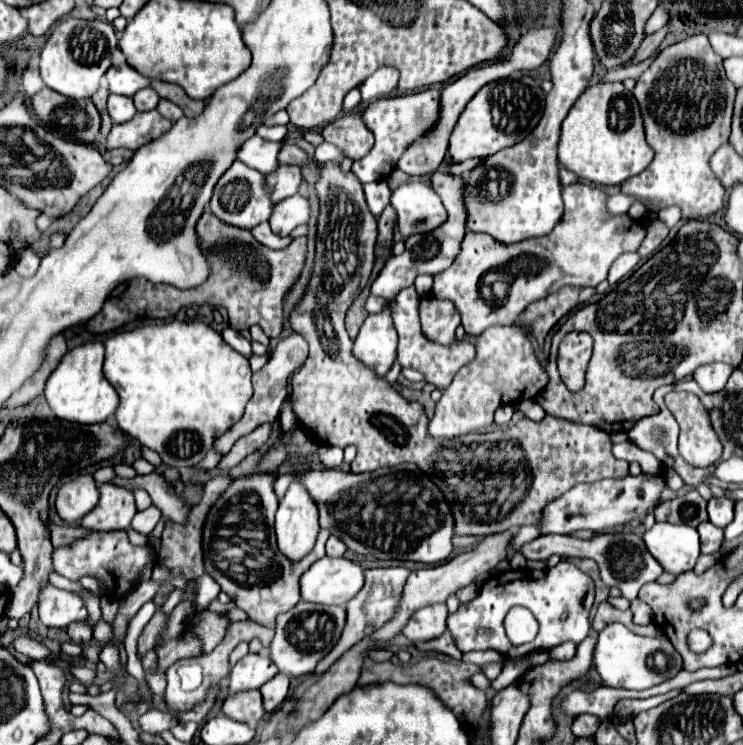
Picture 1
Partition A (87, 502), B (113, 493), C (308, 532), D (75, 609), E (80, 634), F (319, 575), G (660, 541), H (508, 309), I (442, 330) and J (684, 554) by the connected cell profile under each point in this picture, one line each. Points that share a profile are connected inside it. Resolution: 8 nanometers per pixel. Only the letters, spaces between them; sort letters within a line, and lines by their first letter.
A
B
C
D
E
F
G J
H
I

